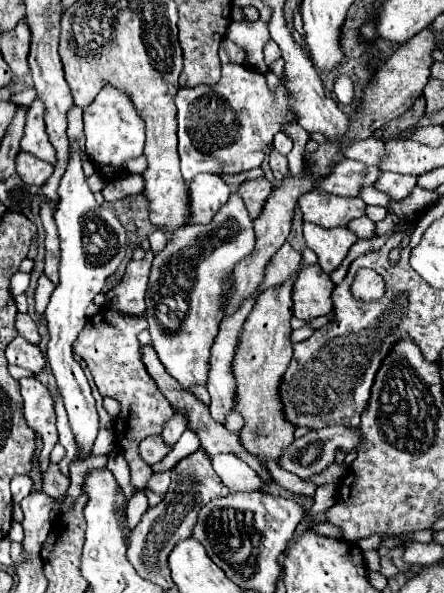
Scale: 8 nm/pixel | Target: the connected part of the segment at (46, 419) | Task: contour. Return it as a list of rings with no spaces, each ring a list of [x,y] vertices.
[[[22,378],[20,392],[24,398],[24,418],[28,426],[42,438],[43,449],[39,456],[40,473],[43,475],[49,465],[49,456],[58,442],[56,414],[48,390],[36,378]]]

